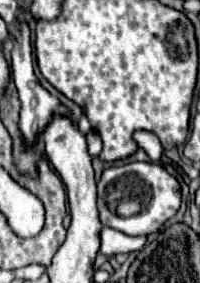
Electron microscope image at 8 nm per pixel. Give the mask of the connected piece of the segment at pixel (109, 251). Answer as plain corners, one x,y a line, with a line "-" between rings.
108,226
102,228
102,234
100,234
100,240
102,240
102,246
100,246
100,254
104,256
114,256
114,254
120,254
120,252
136,252
144,246
146,238
144,236
138,236
138,238
132,238
132,236
126,236
118,230
112,230

